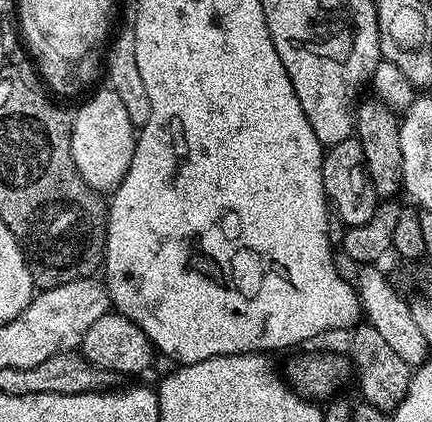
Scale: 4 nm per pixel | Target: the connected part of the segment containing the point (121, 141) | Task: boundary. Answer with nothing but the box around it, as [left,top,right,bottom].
[71,87,137,191]

